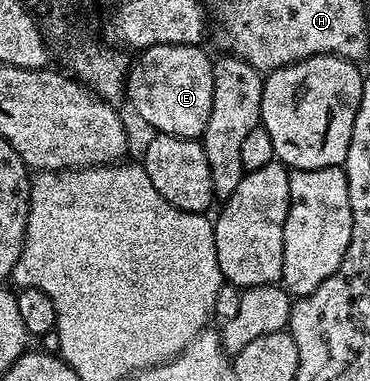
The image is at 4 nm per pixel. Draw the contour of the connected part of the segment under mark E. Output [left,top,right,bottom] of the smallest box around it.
[124,45,213,139]

